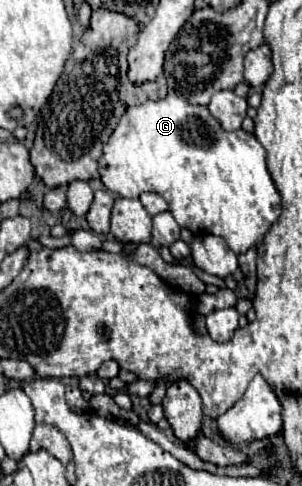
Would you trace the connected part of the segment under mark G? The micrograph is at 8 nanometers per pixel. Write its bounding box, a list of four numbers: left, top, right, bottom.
[99,90,281,254]

